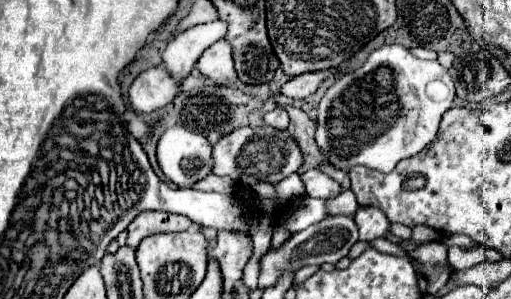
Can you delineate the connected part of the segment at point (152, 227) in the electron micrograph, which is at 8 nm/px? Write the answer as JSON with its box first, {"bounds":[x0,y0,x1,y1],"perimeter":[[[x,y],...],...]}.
{"bounds":[126,212,190,248],"perimeter":[[[144,212],[134,218],[134,222],[128,226],[128,240],[126,244],[130,248],[138,248],[140,240],[152,234],[162,234],[162,232],[182,232],[188,230],[190,218],[184,218],[180,214],[170,214],[170,212]]]}

